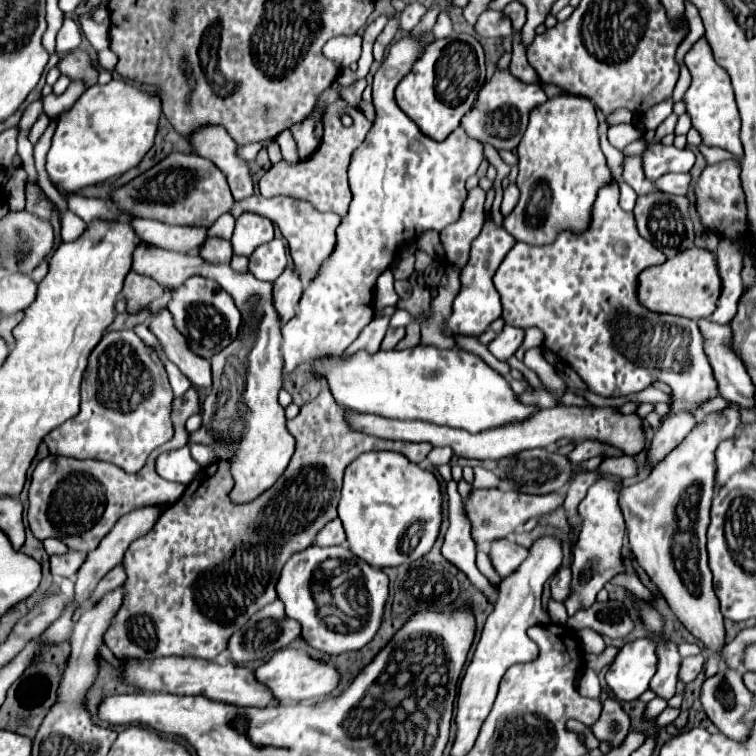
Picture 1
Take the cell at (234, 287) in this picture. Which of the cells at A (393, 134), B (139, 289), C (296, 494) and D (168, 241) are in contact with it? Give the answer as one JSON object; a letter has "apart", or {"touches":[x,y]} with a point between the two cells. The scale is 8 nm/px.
{"A":{"touches":[281,347]},"B":{"touches":[150,277]},"C":{"touches":[273,482]},"D":{"touches":[168,248]}}

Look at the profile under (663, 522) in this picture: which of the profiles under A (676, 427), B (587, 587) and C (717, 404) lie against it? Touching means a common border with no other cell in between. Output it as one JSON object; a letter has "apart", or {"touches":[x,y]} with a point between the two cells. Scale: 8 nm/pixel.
{"A":{"touches":[675,446]},"B":{"touches":[622,514]},"C":{"touches":[717,412]}}

